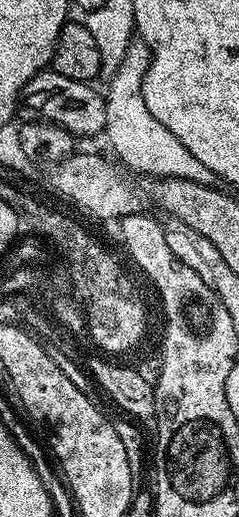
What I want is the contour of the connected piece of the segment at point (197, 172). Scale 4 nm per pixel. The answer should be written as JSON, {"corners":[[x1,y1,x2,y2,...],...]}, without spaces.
{"corners":[[132,43,115,75,107,82,108,93,106,92,104,103,106,138,108,137,109,143,112,144,113,151,136,173,145,173,148,177,156,177,155,179,177,177,180,180,207,182,210,177,208,168,198,163,198,159,194,159,194,155,190,155,190,151,182,147,179,139,170,135,170,131,148,110,142,83,149,64,148,46]]}

